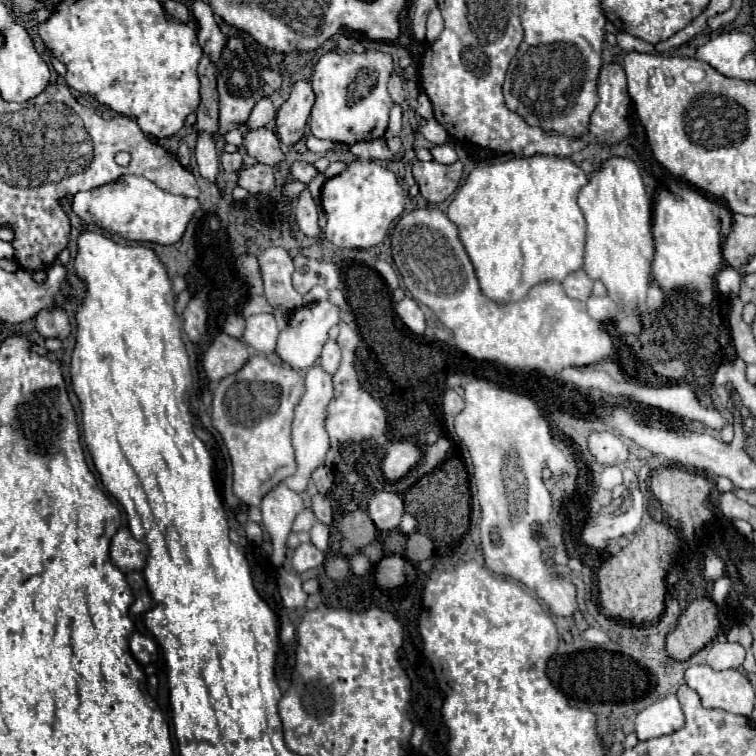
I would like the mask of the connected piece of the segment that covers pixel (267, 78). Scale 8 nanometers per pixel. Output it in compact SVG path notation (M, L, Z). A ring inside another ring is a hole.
M264 70L264 72L262 72L262 78L264 78L264 82L266 82L272 90L278 92L278 90L282 88L282 82L284 82L284 80L282 80L282 76L276 74L274 70Z

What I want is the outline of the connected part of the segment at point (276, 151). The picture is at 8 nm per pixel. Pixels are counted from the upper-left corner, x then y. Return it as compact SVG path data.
M244 122L242 128L238 128L244 136L244 150L256 158L258 162L262 164L268 164L268 166L276 166L284 156L280 152L280 144L278 144L278 136L268 130L268 128L248 128L248 124Z

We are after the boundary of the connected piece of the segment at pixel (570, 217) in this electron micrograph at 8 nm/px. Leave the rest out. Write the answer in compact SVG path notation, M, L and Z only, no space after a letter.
M542 154L488 164L470 172L468 180L448 206L448 218L458 226L460 242L472 260L478 284L486 298L496 304L510 304L514 300L522 300L530 288L546 280L562 282L570 272L582 268L586 220L576 204L576 196L586 182L588 176L568 158Z

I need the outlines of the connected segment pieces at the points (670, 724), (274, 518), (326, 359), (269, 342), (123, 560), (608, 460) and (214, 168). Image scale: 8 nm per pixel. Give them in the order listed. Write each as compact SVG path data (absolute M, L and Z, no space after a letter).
M674 694L666 696L656 704L650 704L636 716L638 740L652 740L658 736L666 736L680 730L682 726L684 726L684 714Z
M284 484L276 486L262 500L262 522L272 538L274 554L272 562L280 566L286 554L286 538L290 534L294 518L304 510L302 496L298 492L290 492Z
M328 340L328 346L324 348L324 354L320 358L320 364L330 374L334 374L336 368L340 366L340 348L338 348L338 344L334 340Z
M252 314L246 318L242 340L262 354L272 354L278 340L278 326L272 314Z
M120 528L110 544L110 560L124 574L132 570L142 570L148 558L148 548L144 542L136 540L128 528Z
M592 432L588 436L588 448L604 466L624 464L628 460L628 446L612 432Z
M200 134L198 136L198 144L196 144L196 162L198 162L198 170L200 176L206 182L214 182L218 176L218 154L216 154L216 144L214 140L210 140L210 134Z

